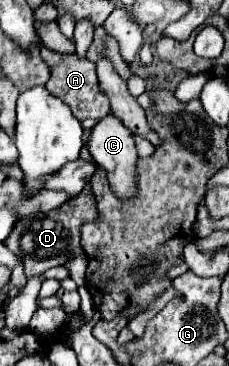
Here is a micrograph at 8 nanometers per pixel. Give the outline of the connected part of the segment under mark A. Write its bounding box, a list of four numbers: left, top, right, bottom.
[40,48,110,120]

